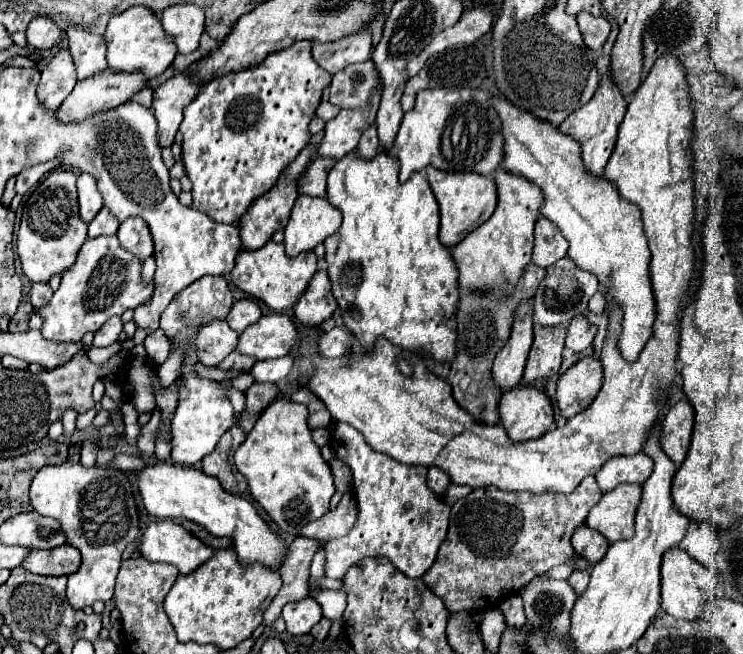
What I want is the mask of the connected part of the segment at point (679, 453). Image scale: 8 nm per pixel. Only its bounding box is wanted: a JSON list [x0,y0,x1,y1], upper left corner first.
[662,400,694,466]

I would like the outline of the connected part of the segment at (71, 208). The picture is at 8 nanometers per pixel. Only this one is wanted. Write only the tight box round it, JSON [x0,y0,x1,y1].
[18,170,88,284]

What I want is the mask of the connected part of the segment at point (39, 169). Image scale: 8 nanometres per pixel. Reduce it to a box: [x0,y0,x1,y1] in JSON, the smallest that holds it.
[15,160,60,196]

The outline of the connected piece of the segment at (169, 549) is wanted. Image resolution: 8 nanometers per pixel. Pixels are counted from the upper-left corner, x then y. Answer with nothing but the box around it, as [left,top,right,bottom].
[138,520,214,574]

